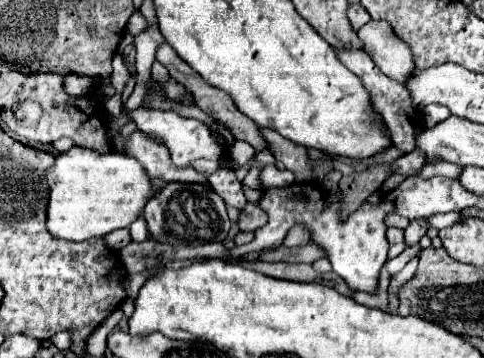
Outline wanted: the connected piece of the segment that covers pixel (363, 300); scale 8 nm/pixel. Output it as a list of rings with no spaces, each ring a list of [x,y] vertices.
[[[385,266],[381,269],[379,277],[379,287],[376,293],[363,293],[363,292],[354,292],[352,298],[356,302],[363,304],[371,308],[379,308],[383,311],[388,311],[388,286],[390,283],[391,277],[388,273]]]

